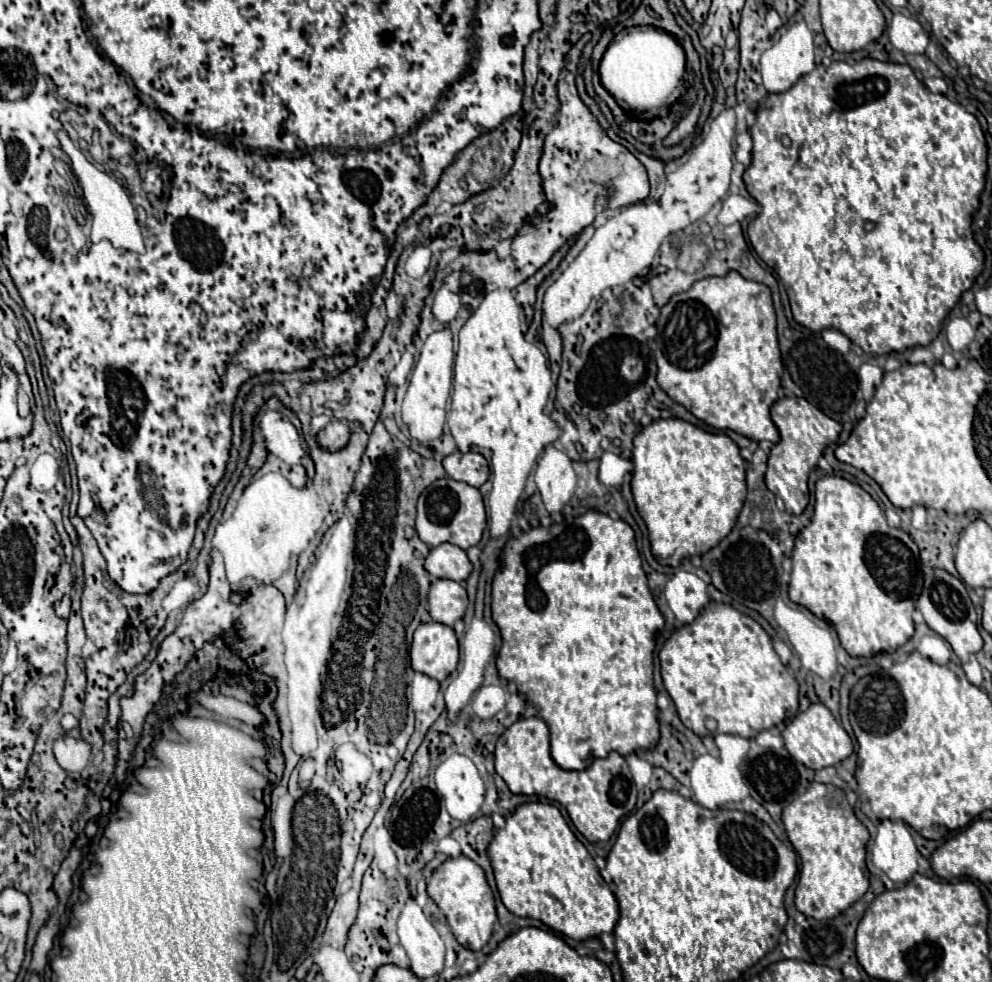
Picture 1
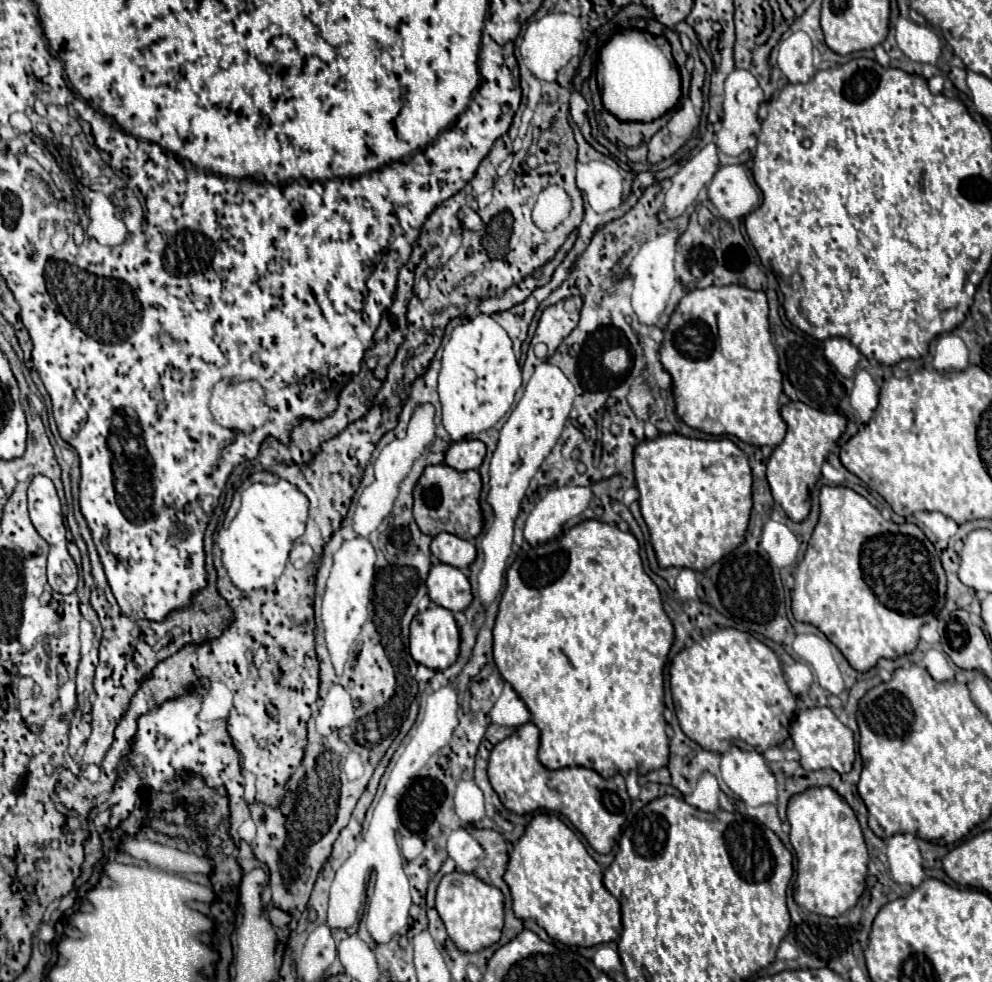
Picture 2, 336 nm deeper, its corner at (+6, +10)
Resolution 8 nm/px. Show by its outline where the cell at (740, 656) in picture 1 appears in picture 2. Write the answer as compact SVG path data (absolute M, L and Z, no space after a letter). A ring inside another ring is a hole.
M718 628L696 640L692 646L680 650L670 664L670 690L682 732L694 742L700 742L706 750L716 750L720 754L730 746L764 752L766 748L780 744L788 736L798 700L786 686L774 650L756 640L752 634L736 628Z

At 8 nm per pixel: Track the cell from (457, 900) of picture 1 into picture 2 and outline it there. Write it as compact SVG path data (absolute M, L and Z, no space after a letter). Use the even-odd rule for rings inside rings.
M446 874L436 890L436 910L448 930L448 936L464 952L478 952L500 940L504 926L504 896L496 886L488 886L474 874Z

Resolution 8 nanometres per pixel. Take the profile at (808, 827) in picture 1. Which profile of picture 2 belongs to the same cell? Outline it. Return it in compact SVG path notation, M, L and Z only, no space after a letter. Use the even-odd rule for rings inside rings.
M812 786L790 798L788 822L792 826L790 844L798 858L794 902L814 914L824 914L824 916L834 916L834 918L848 912L858 902L860 894L864 892L864 886L866 886L864 880L866 880L866 872L868 872L868 852L866 852L864 836L862 836L854 810L830 786Z

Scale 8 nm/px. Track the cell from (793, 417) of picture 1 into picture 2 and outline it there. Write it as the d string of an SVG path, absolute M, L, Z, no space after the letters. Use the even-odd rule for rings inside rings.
M788 402L780 410L784 422L788 424L786 438L778 444L768 458L766 478L772 490L774 500L784 508L786 516L794 522L802 522L810 512L810 488L820 478L820 466L826 460L828 452L834 448L836 440L846 428L846 418L840 414L826 414L806 406L804 402Z

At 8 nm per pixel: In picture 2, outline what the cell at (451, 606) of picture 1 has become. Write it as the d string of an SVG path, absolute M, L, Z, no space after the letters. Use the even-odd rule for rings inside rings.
M434 564L426 578L428 596L434 604L450 610L460 612L472 602L470 582L460 568L448 564Z

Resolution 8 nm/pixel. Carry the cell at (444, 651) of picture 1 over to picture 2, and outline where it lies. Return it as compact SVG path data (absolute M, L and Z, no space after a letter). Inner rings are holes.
M430 606L426 612L414 616L410 624L410 654L418 664L424 664L426 668L432 670L444 670L456 662L458 644L460 644L460 634L450 610L444 610L442 606Z

